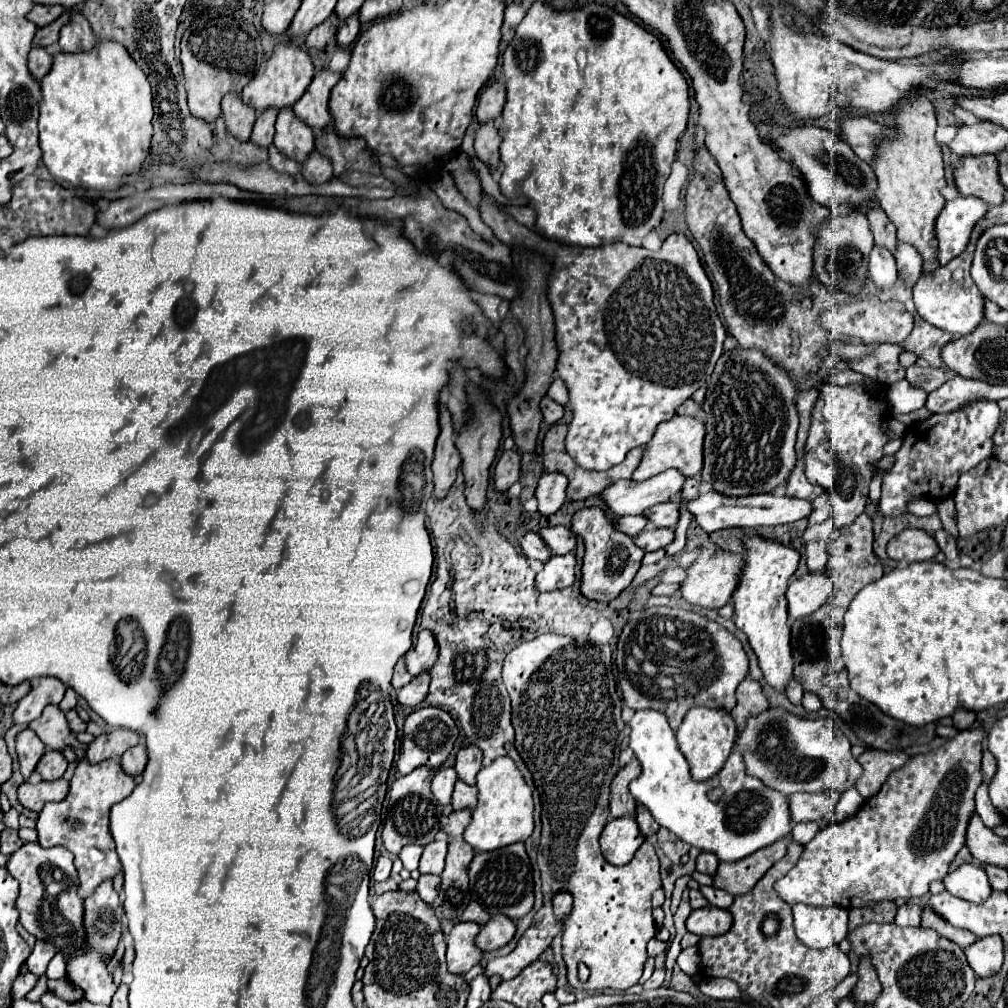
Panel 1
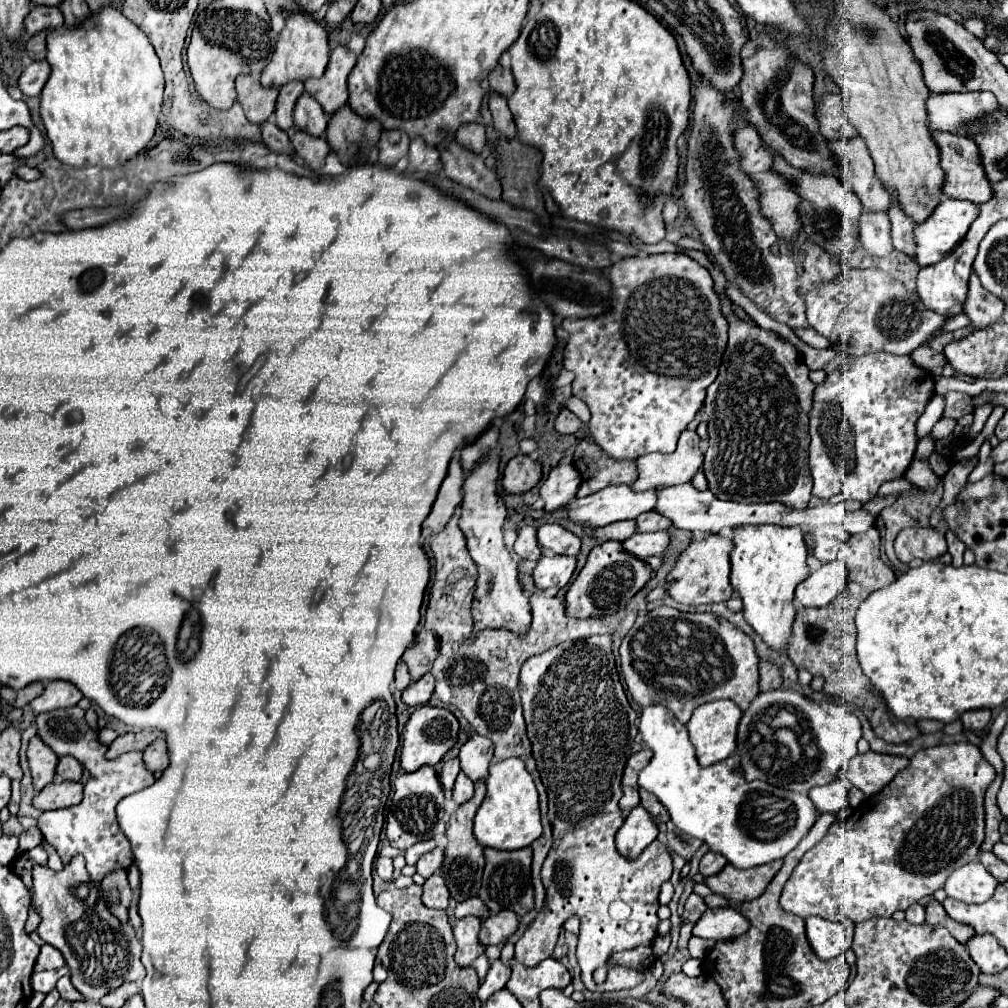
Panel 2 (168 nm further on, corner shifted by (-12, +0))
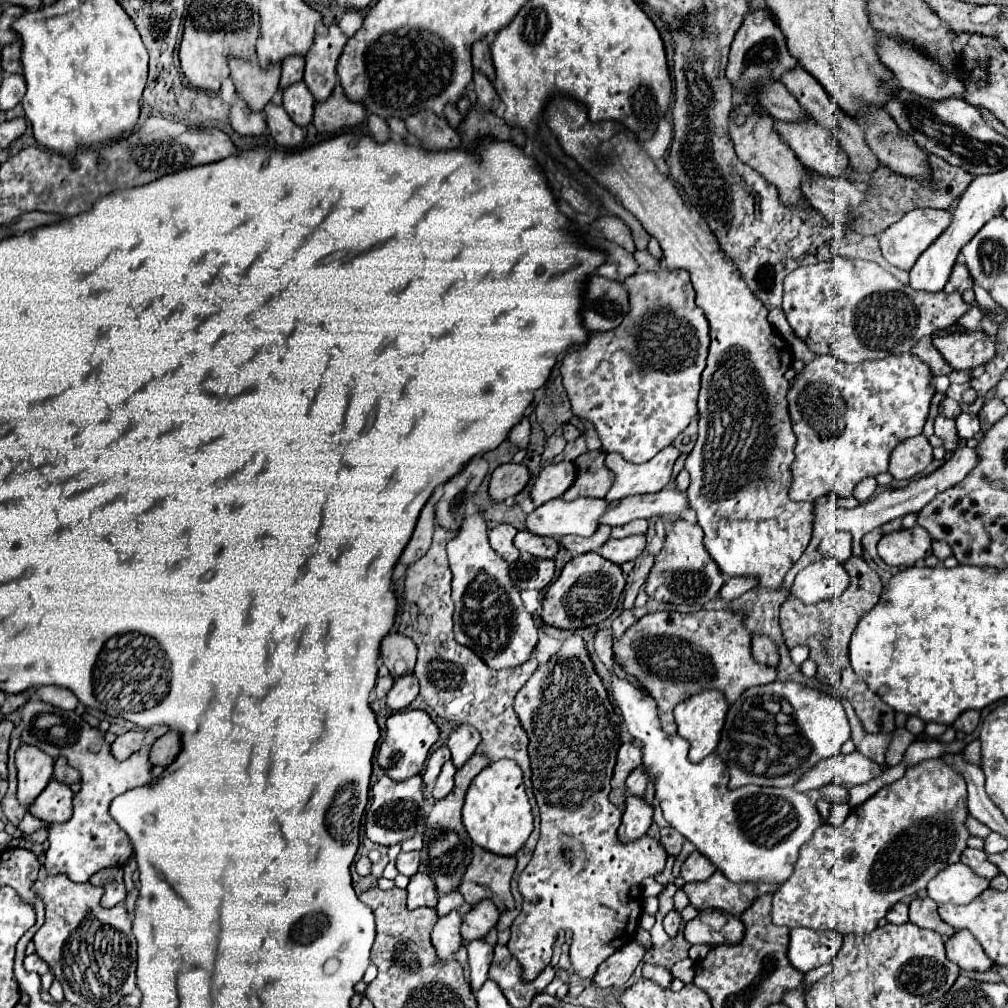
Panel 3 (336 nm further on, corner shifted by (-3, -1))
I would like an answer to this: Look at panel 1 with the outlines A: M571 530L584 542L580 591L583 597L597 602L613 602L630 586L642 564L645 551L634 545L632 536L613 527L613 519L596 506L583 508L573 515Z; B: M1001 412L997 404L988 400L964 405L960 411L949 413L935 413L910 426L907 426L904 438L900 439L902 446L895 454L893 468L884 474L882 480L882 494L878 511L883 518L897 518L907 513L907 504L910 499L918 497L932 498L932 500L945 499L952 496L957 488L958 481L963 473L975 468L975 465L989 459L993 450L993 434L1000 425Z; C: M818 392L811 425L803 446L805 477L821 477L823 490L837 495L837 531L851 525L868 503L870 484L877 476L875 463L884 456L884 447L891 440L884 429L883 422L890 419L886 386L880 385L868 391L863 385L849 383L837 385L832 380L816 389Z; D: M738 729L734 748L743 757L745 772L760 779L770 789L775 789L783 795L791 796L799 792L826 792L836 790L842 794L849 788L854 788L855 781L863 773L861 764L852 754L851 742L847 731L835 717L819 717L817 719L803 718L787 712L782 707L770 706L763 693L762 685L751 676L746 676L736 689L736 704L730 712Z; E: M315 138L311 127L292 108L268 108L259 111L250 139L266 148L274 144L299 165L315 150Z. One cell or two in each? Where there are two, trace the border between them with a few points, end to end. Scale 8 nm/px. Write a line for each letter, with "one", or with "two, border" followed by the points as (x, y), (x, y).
A: one
B: one
C: one
D: two, border (770, 706), (758, 713), (753, 713), (743, 724), (743, 727), (738, 730)
E: two, border (278, 110), (274, 123), (273, 143)

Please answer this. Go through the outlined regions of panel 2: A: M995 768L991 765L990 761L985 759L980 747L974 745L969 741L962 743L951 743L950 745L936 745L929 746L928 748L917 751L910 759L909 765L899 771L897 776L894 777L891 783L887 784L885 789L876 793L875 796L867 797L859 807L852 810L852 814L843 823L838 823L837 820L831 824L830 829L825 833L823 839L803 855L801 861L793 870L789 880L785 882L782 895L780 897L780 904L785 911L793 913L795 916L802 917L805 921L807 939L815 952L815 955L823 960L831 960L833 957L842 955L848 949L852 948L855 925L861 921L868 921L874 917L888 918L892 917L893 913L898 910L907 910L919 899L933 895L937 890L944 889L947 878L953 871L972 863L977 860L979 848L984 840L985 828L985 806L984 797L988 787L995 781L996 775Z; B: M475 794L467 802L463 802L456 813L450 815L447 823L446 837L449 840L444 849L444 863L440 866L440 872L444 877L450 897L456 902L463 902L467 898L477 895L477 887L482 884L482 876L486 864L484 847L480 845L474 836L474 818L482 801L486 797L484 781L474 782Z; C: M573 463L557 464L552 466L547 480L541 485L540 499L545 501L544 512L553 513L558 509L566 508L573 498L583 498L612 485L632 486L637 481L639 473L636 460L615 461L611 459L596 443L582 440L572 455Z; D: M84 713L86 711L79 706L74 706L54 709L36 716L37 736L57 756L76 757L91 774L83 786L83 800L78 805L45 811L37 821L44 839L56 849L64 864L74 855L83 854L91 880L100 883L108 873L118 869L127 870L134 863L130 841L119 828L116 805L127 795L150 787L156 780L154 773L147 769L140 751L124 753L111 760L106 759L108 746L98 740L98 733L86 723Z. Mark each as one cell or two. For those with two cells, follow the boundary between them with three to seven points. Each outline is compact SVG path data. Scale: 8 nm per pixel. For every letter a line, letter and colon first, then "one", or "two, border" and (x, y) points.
A: two, border (803, 919), (807, 916), (820, 915), (832, 921), (849, 919), (856, 923)
B: one
C: two, border (572, 463), (581, 478), (581, 482), (576, 490), (576, 497)
D: one

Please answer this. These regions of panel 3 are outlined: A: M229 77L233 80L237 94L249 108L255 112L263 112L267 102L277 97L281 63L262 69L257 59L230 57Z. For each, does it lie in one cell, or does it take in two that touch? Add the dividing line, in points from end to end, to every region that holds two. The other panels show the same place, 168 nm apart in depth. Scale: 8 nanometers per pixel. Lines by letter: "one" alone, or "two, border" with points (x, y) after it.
A: one

